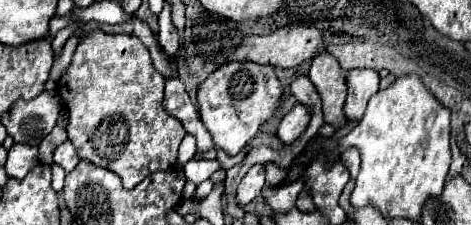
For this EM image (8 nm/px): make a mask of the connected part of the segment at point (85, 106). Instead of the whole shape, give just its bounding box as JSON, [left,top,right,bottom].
[57,30,185,188]

